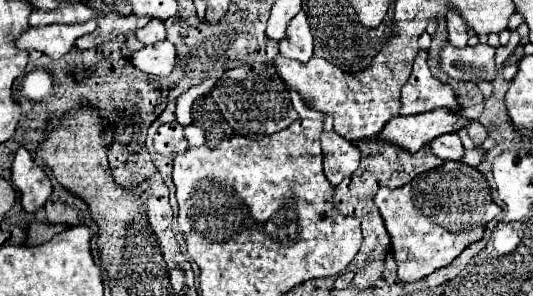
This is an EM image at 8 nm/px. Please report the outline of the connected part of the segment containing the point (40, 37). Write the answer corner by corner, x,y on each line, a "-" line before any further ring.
89,19
85,23
75,23
75,25
43,25
43,27
31,27
27,29
19,39
17,47
19,49
37,49
51,59
61,59
65,53
69,53
75,45
75,41
81,35
87,35
95,31
97,21

